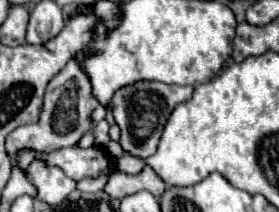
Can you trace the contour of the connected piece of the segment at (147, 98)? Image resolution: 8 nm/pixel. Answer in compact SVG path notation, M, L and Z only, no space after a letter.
M141 82L131 84L129 88L121 88L117 96L113 96L113 114L115 122L121 126L119 144L139 158L149 158L159 144L165 122L169 120L173 108L181 102L187 102L193 96L193 86L177 86L177 84L161 84L161 82Z

